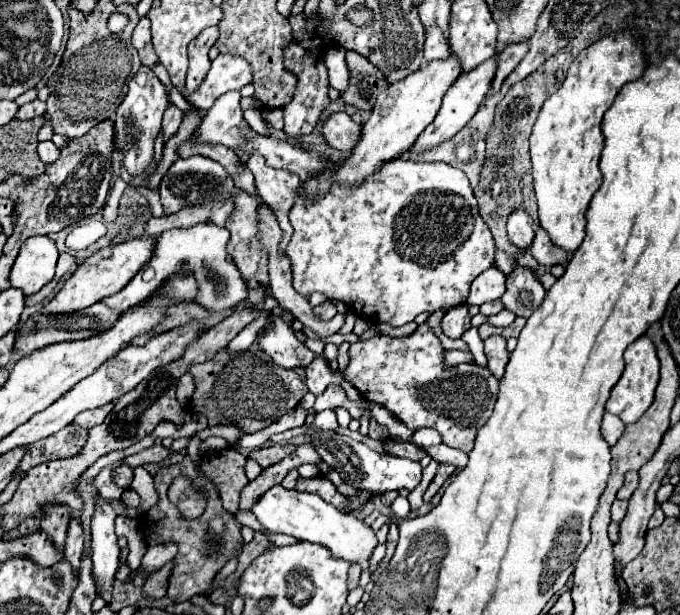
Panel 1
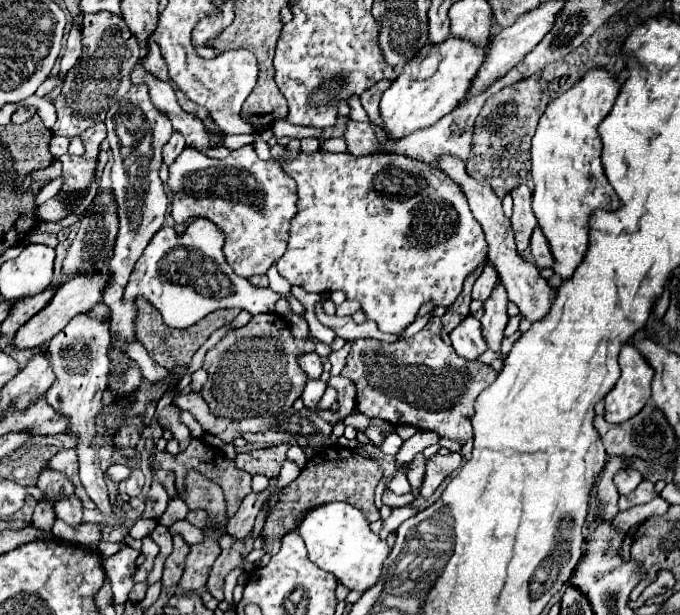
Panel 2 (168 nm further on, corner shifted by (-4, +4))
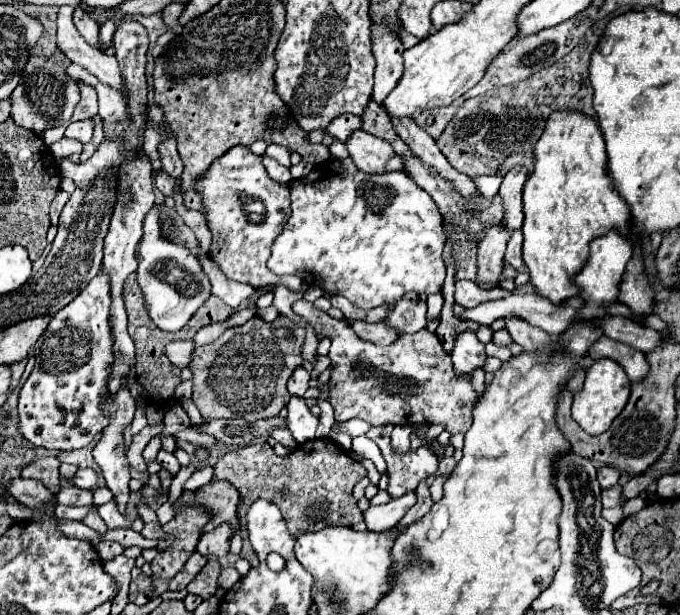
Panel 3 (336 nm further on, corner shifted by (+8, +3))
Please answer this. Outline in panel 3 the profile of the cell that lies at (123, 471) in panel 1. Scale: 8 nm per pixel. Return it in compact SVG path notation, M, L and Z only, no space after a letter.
M78 469L78 473L70 481L78 489L94 489L94 485L98 483L98 477L96 477L96 473L92 469Z

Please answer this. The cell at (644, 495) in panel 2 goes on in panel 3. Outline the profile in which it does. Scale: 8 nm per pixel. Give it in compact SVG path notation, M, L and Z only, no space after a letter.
M614 485L608 491L602 489L602 505L604 507L618 507L620 505L620 489L622 489L622 485Z

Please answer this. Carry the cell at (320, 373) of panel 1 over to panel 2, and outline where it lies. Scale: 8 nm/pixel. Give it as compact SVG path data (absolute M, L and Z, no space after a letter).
M320 378L318 380L308 380L308 384L306 384L304 392L302 392L302 400L304 400L306 408L316 408L316 404L322 398L324 390L326 390L324 380L320 380Z

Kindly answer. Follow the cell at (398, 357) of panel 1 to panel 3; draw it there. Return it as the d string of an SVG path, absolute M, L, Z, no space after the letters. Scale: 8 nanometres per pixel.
M300 299L292 305L294 313L302 315L306 321L312 323L316 333L328 335L332 339L330 347L330 359L334 361L332 371L332 383L334 389L330 391L330 403L334 407L336 421L348 421L348 419L364 419L370 425L444 425L450 433L466 433L472 425L472 409L478 399L476 391L472 389L472 383L468 377L456 377L452 371L450 355L444 353L438 337L430 333L428 329L420 329L412 335L402 335L392 345L380 347L370 341L364 341L356 337L356 333L338 319L332 319L328 313L316 309L310 301Z

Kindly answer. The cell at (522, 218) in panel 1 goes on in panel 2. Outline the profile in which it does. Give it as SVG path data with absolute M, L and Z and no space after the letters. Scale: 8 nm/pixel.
M518 186L512 190L514 198L514 214L512 214L512 230L516 234L518 252L524 252L530 244L530 236L536 228L536 216L532 212L532 192L528 186Z

